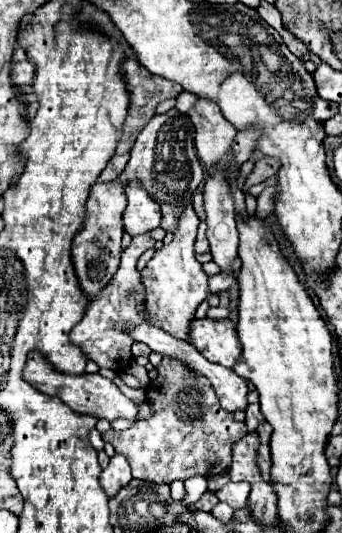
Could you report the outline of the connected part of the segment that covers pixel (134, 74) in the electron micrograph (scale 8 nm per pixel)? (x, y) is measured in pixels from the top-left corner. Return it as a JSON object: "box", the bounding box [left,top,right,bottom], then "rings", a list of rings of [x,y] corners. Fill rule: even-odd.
{"box":[117,59,183,155],"rings":[[[125,59],[121,63],[121,73],[127,83],[131,103],[129,103],[127,119],[123,125],[123,137],[117,145],[119,155],[131,151],[135,137],[141,133],[143,125],[147,125],[147,121],[155,115],[157,103],[169,97],[177,97],[183,91],[181,85],[149,73],[135,59]]]}

